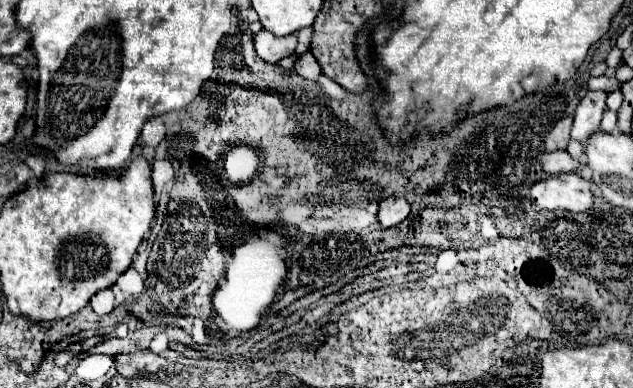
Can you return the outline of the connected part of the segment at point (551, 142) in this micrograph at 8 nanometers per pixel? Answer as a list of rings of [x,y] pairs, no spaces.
[[[570,116],[562,118],[562,120],[550,130],[550,134],[546,136],[546,142],[544,142],[546,152],[564,150],[564,148],[568,146],[568,140],[570,140],[570,128],[572,128],[572,118],[570,118]]]

